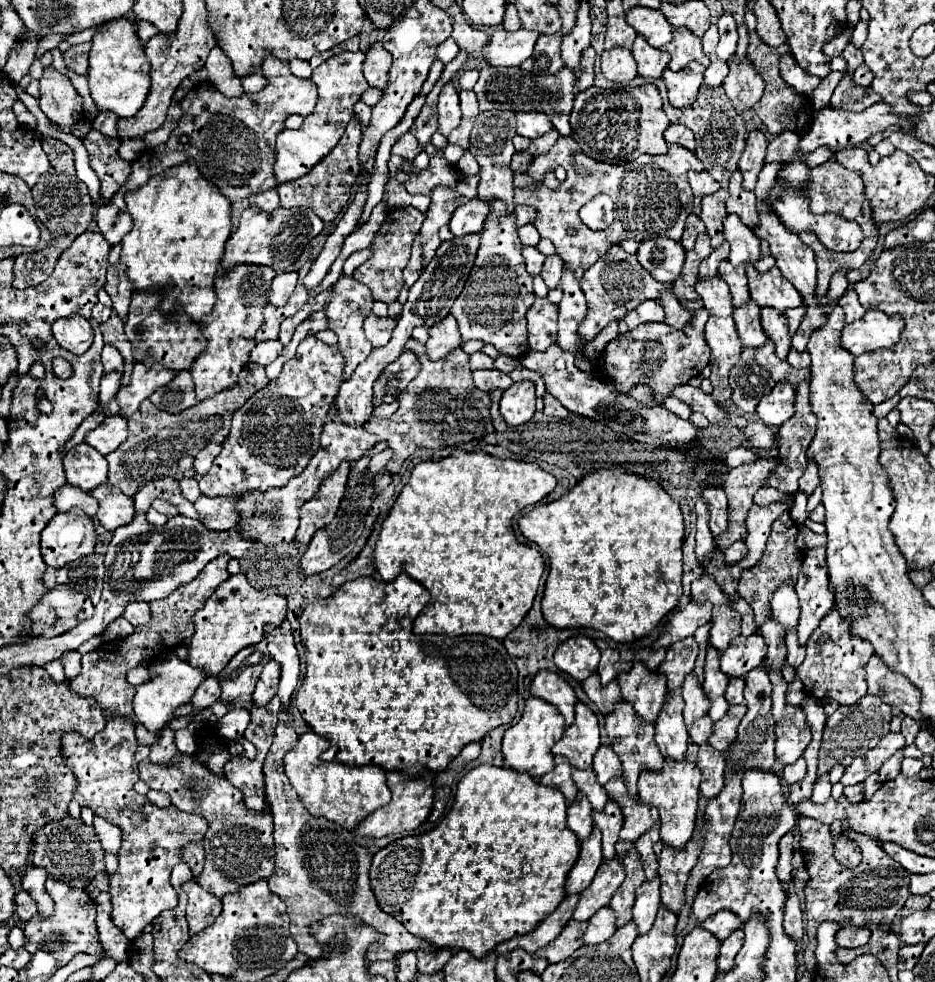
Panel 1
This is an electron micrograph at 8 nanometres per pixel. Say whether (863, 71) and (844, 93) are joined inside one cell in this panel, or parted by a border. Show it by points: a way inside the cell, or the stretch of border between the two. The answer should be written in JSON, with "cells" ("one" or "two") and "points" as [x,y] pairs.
{"cells":"two","points":[[852,73],[852,79],[853,82],[856,84],[856,87],[870,87]]}

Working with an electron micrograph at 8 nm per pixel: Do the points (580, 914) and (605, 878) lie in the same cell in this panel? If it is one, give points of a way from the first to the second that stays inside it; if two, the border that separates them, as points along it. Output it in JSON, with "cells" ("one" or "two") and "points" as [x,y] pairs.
{"cells":"one","points":[[593,898]]}

